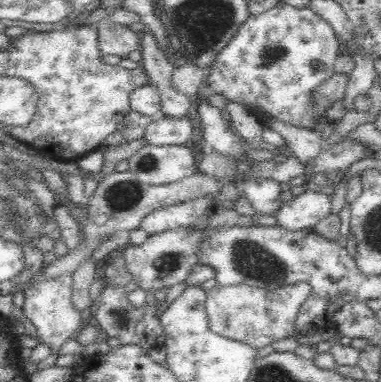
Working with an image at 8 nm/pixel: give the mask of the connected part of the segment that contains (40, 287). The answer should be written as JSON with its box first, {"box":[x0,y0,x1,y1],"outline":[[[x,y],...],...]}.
{"box":[21,271,82,354],"outline":[[[67,271],[55,278],[39,280],[23,292],[25,300],[21,310],[25,318],[35,326],[39,338],[49,345],[51,354],[61,350],[61,346],[73,338],[82,326],[80,311],[75,310],[71,300],[74,278],[75,271]]]}

